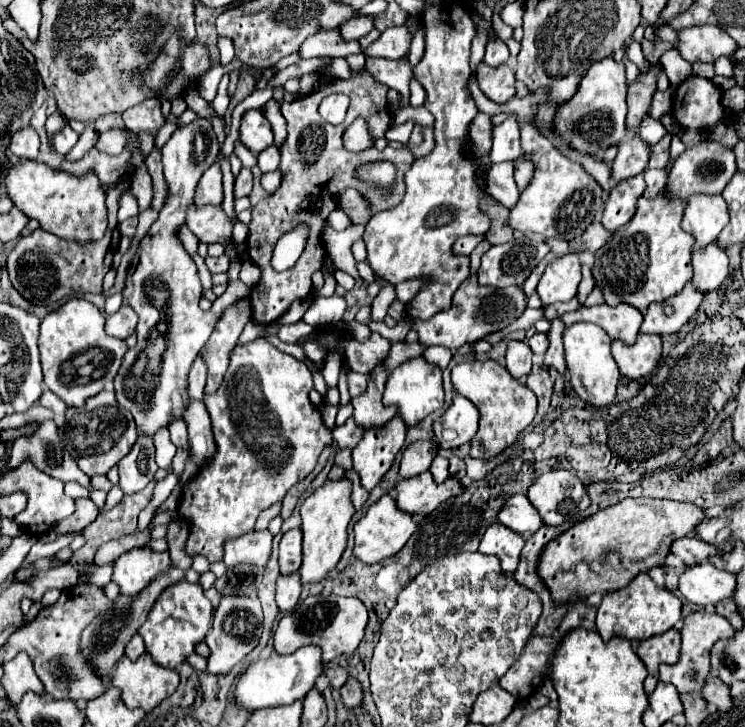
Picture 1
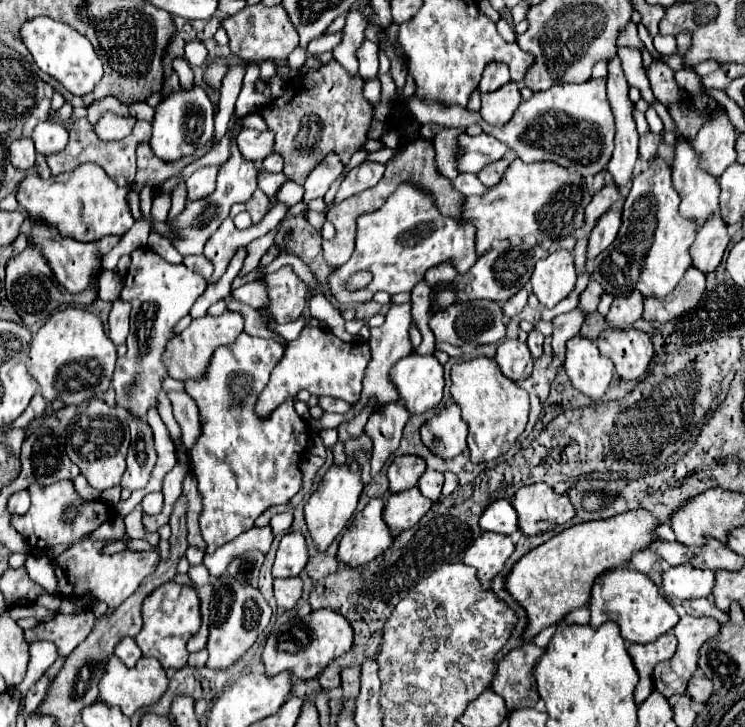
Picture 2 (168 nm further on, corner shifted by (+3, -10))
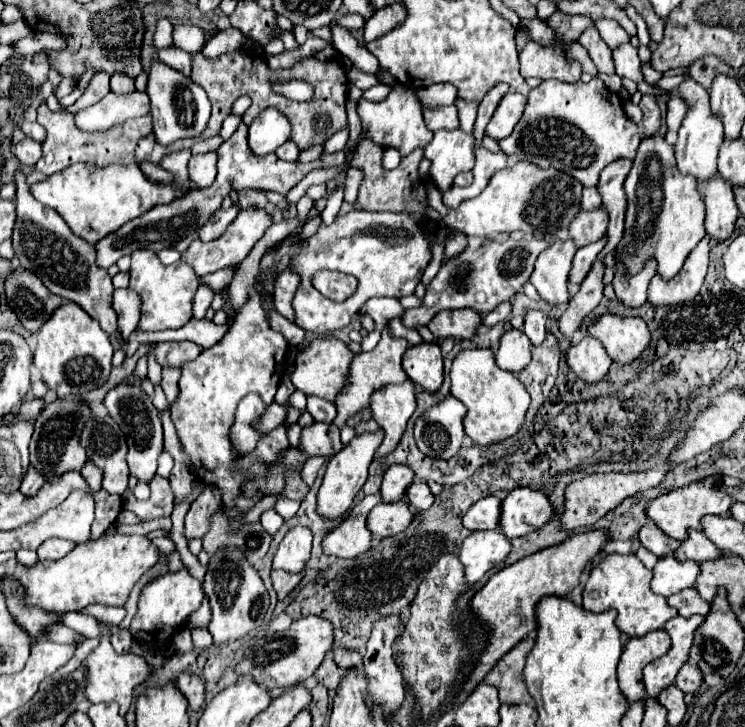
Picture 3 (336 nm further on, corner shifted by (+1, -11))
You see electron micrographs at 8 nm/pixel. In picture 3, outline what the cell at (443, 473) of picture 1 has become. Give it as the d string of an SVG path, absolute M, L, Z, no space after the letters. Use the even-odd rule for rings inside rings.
M416 480L406 492L406 500L408 500L408 504L414 512L422 512L422 510L428 510L434 504L434 494L426 486L426 482Z

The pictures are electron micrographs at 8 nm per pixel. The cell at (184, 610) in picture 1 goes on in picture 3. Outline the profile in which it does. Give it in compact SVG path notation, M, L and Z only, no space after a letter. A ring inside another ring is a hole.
M182 566L176 572L168 572L164 576L158 576L142 588L138 612L130 624L130 632L134 638L138 638L142 642L148 642L152 646L162 646L186 622L186 618L194 610L200 608L202 600L204 600L202 584L188 572L188 568Z

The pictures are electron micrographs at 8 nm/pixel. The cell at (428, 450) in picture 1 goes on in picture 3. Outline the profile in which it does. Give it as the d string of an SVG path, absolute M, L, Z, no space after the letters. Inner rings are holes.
M392 464L382 478L380 494L382 502L398 502L404 498L404 492L414 480L414 472L410 468L404 468L402 464Z

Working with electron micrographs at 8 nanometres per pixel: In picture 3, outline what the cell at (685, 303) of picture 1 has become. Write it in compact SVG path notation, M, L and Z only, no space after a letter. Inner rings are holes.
M706 234L698 246L690 252L686 258L682 270L670 278L664 280L660 274L656 274L650 280L648 288L648 302L652 306L664 306L664 304L682 304L692 300L704 282L706 270L708 270L708 252L710 252L710 236Z

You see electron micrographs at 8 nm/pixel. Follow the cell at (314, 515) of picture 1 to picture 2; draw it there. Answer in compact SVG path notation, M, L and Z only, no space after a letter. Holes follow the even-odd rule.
M330 467L330 471L324 475L320 481L318 489L310 495L310 499L304 505L304 519L310 531L310 537L320 553L324 553L334 537L348 525L356 505L358 497L362 493L362 481L360 481L360 471L350 471L348 467Z

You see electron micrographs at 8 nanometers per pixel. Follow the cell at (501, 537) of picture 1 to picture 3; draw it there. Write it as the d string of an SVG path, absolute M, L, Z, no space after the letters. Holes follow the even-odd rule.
M498 530L472 532L460 546L460 562L464 564L466 582L478 582L490 568L498 566L510 552L510 542Z

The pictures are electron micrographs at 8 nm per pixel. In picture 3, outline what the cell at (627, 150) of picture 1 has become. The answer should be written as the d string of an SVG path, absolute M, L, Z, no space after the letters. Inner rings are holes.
M596 208L592 212L582 210L570 224L570 238L576 242L578 248L582 248L586 244L604 238L606 228L608 228L608 214L604 212L604 208Z

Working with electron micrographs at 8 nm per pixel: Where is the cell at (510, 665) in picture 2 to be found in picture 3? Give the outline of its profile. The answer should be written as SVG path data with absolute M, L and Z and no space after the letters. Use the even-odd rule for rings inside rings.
M528 634L496 662L496 666L484 678L488 684L498 688L498 696L502 704L534 704L522 680L526 654L532 650L532 644L534 644L534 636Z

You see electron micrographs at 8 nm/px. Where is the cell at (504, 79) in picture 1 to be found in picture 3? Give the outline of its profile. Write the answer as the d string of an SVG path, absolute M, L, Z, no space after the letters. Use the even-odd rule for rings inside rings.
M508 92L504 96L504 100L500 100L500 104L486 128L486 134L494 140L502 140L502 138L510 136L514 126L522 118L524 106L526 106L526 96L522 96L518 92Z

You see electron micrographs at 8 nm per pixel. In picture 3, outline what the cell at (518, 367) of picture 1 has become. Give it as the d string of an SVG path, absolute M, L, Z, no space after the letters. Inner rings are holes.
M508 330L500 338L500 346L496 350L496 364L502 370L518 374L528 366L530 360L530 340L522 330Z

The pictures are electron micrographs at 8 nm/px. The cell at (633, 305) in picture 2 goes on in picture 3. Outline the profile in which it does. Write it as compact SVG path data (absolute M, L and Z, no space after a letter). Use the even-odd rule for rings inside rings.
M646 260L642 270L636 274L628 274L626 266L620 264L620 270L614 276L614 290L616 296L622 304L626 304L628 308L638 308L646 302L646 290L648 290L648 282L650 278L656 274L656 260Z

